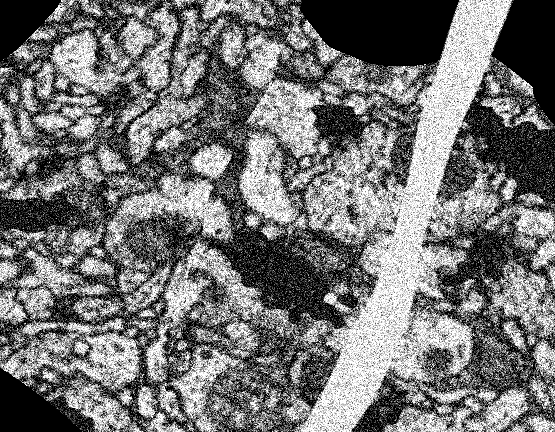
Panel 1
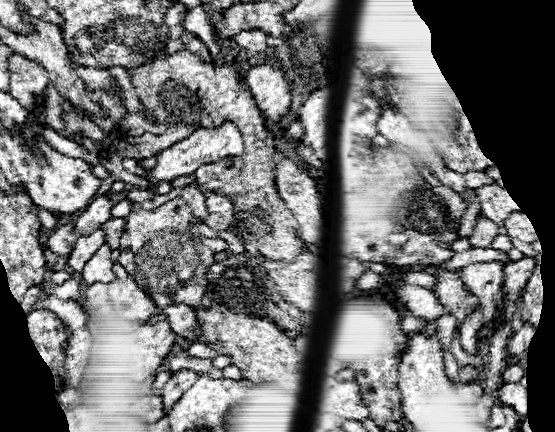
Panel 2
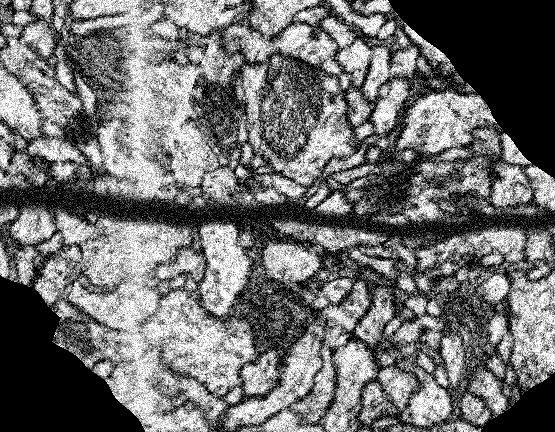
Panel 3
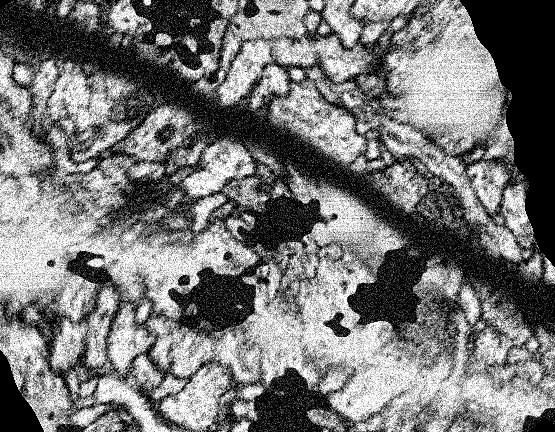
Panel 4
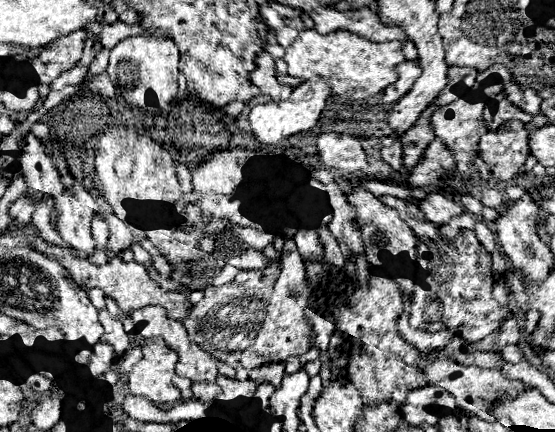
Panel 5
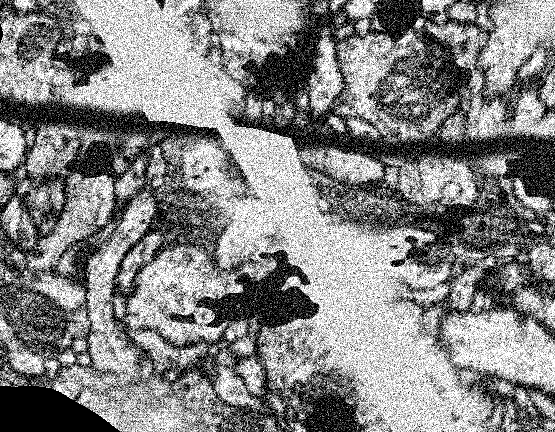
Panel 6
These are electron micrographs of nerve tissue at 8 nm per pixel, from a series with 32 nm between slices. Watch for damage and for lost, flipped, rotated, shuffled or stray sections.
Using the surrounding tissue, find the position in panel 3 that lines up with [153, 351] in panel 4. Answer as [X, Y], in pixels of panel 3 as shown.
[332, 47]

